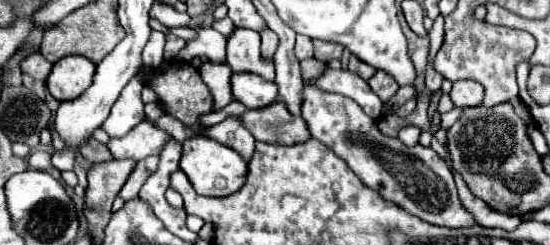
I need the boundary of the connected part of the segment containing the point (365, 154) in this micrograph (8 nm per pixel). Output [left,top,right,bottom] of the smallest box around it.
[301,86,475,228]

